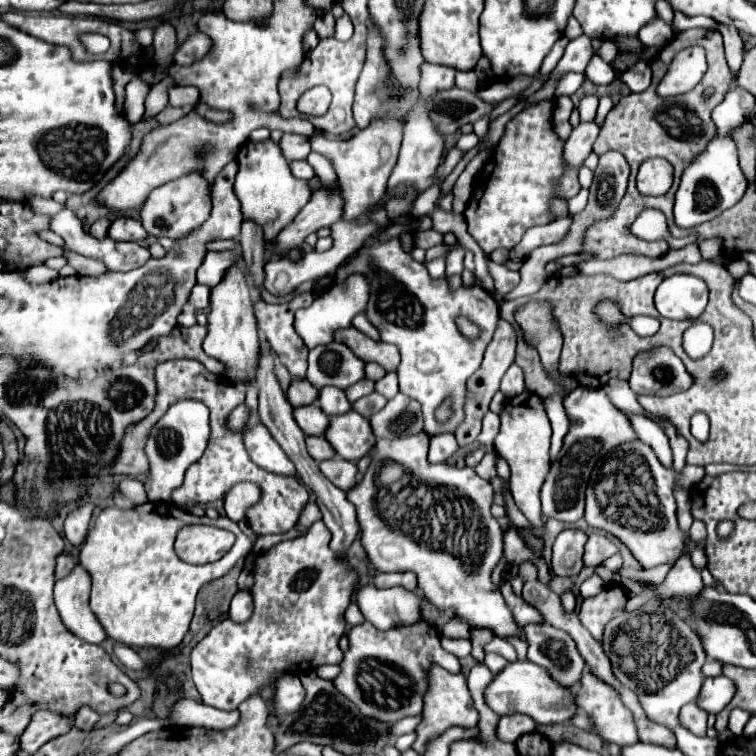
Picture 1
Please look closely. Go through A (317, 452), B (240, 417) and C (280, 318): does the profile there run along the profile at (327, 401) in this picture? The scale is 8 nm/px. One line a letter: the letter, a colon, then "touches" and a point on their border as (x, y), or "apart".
A: apart
B: apart
C: apart

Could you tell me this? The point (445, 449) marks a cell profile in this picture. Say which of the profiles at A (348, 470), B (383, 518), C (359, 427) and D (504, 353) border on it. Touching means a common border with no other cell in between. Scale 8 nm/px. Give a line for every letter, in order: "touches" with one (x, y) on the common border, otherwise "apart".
A: apart
B: touches (427, 453)
C: apart
D: touches (455, 440)

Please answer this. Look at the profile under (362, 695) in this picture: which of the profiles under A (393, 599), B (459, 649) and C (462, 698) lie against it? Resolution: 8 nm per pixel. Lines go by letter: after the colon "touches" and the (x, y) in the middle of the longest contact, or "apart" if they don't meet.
A: touches (392, 625)
B: touches (445, 649)
C: touches (426, 680)

